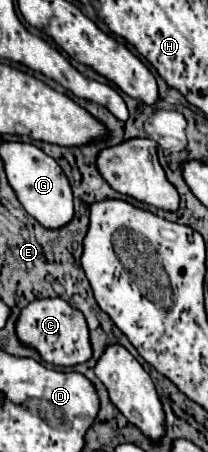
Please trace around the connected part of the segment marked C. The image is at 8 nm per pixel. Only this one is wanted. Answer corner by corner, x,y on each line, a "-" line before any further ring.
44,298
44,300
30,302
18,318
16,334
22,344
36,348
46,362
62,368
76,366
92,358
92,344
90,344
86,318
80,310
72,308
62,298

